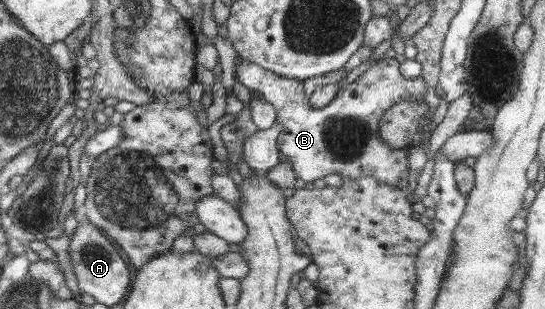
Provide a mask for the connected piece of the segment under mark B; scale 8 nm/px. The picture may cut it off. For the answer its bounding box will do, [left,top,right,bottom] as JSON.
[234,59,426,190]

